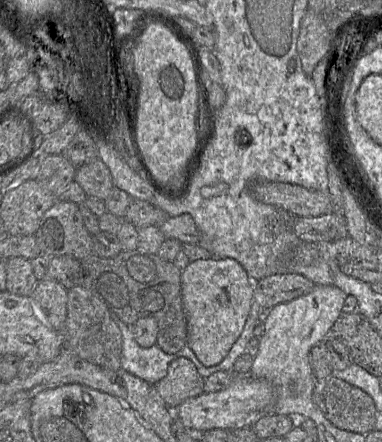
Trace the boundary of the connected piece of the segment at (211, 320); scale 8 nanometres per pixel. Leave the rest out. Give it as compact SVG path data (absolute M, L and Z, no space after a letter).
M209 258L190 262L181 271L181 296L187 318L187 345L206 367L223 361L239 338L250 312L255 283L239 262Z

